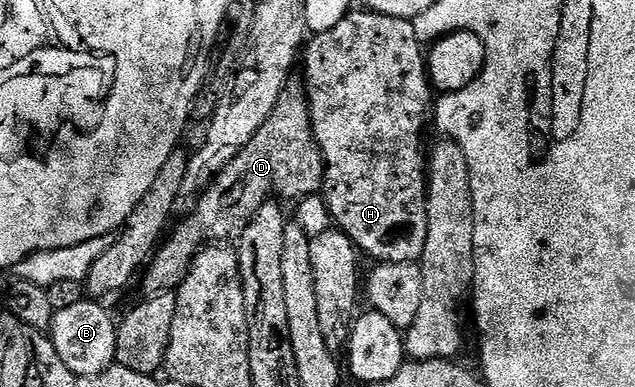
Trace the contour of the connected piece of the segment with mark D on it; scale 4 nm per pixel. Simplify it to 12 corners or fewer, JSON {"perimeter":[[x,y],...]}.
{"perimeter":[[306,88],[261,129],[142,272],[175,292],[201,247],[238,240],[274,192],[321,193]]}

